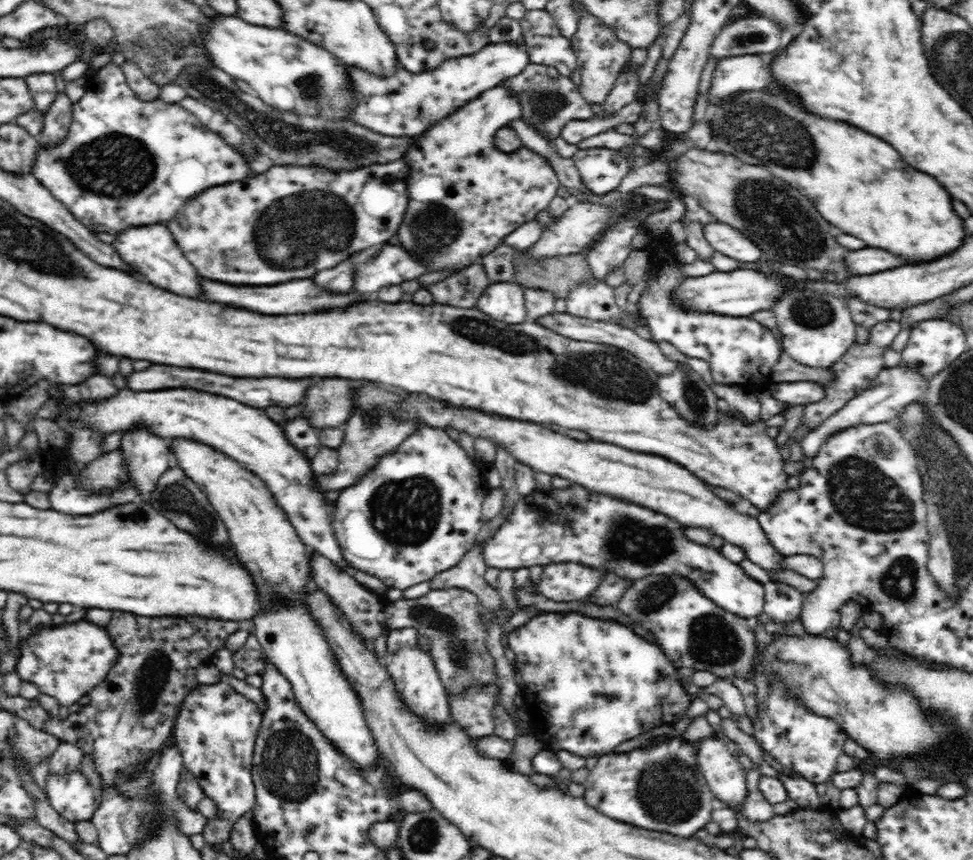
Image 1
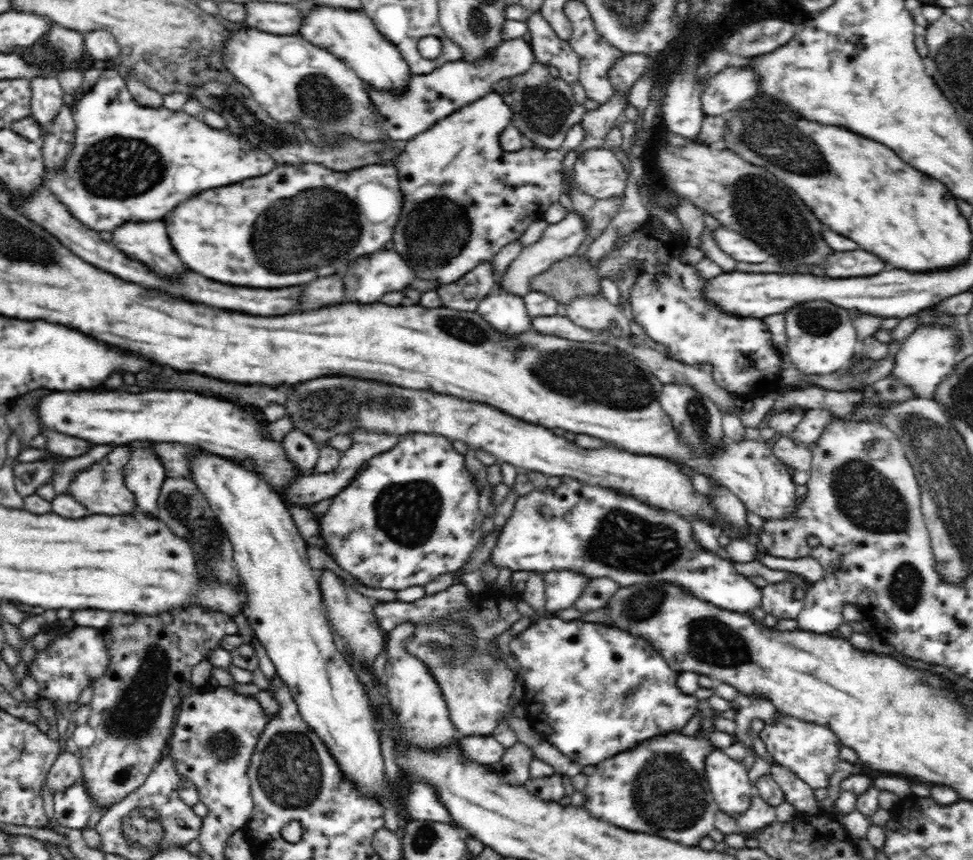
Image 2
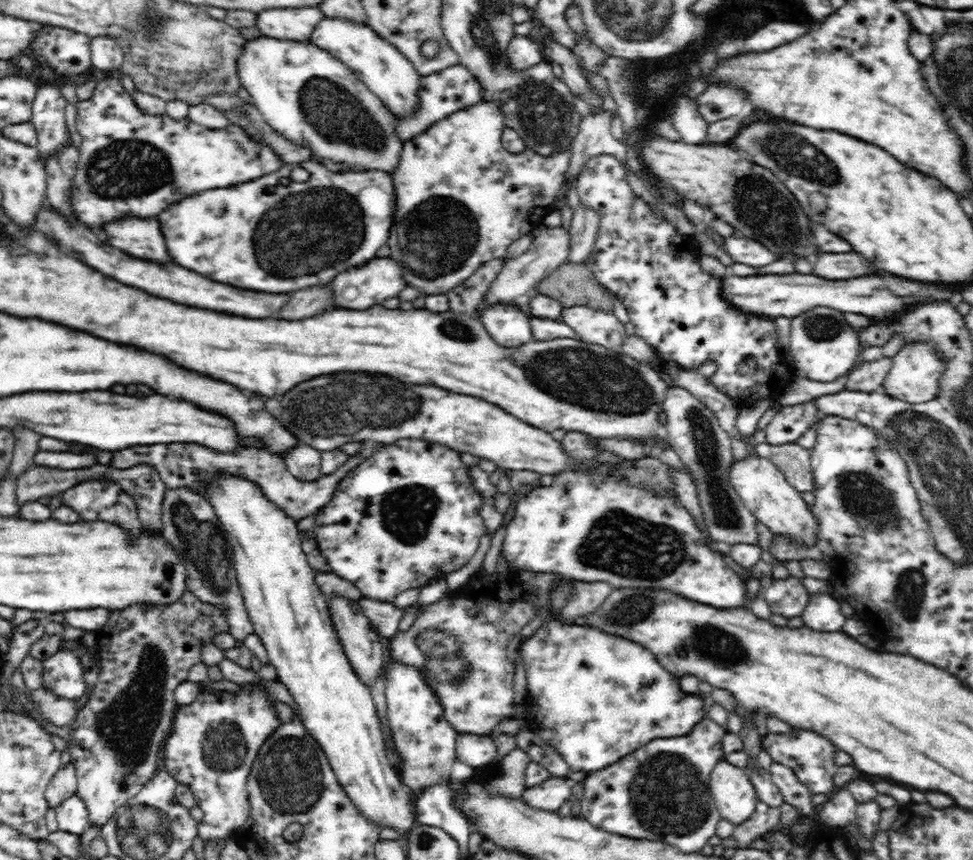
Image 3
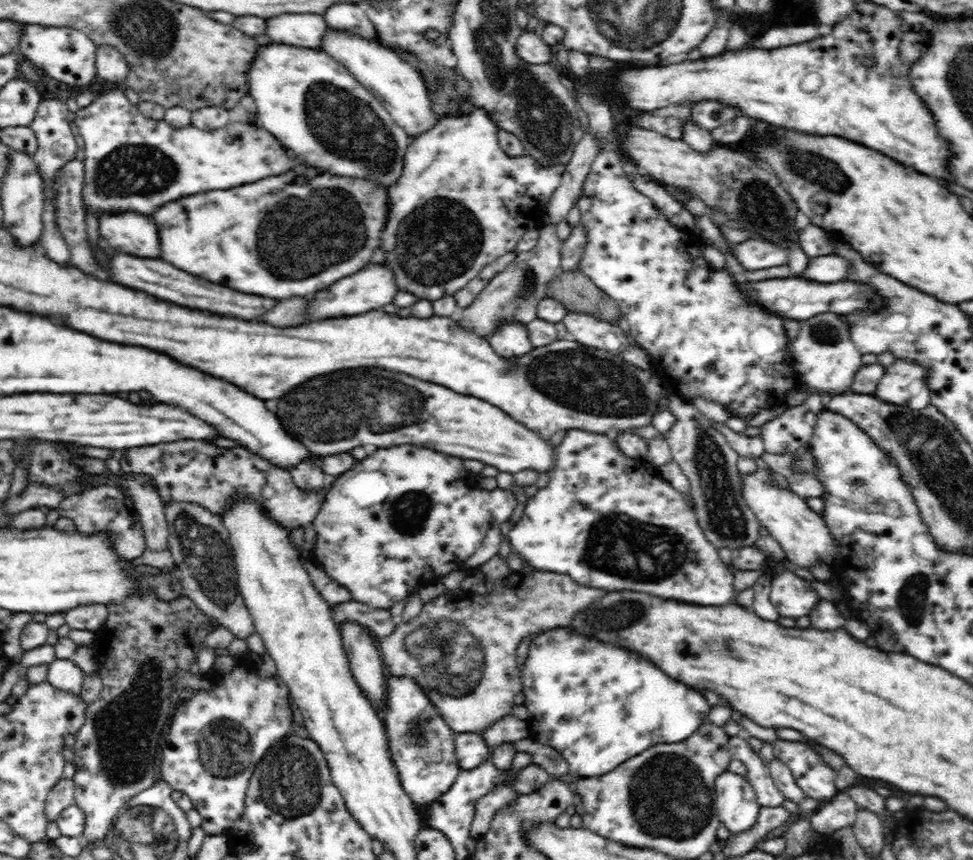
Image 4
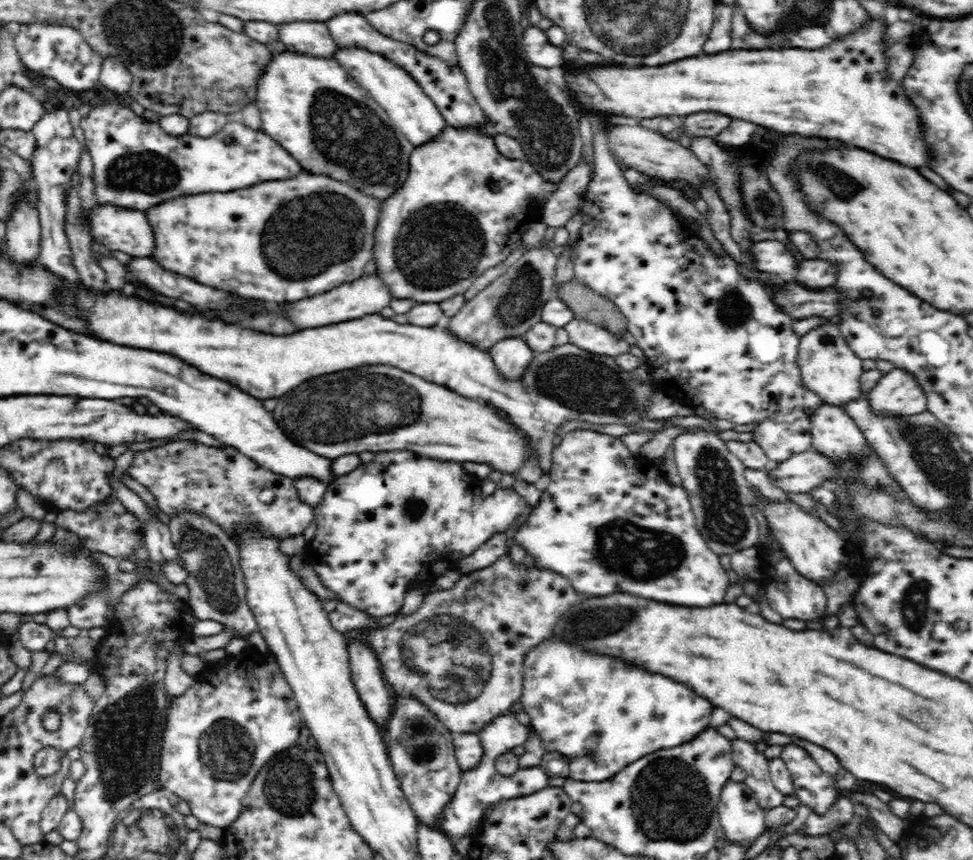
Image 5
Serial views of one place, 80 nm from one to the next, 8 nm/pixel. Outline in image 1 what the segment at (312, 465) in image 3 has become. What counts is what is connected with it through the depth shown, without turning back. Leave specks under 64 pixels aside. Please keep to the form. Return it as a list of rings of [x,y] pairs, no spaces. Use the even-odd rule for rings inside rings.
[[[298,416],[294,420],[287,421],[284,424],[286,438],[289,443],[297,448],[298,452],[304,453],[309,459],[314,458],[320,450],[319,430],[310,425],[304,416]]]

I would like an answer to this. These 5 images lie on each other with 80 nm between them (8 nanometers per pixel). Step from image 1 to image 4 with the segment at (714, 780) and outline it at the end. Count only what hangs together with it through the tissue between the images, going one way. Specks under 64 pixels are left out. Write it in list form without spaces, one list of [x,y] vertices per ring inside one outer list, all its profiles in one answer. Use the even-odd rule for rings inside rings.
[[[726,770],[716,779],[714,792],[718,818],[731,835],[750,830],[758,820],[761,806],[749,781]]]

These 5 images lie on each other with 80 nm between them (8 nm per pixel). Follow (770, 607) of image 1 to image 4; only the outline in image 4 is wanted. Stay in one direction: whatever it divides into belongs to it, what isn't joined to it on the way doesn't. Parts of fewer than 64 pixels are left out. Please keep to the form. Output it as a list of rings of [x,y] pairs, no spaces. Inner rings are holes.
[[[770,561],[769,566],[776,570],[776,574],[772,573],[769,599],[779,616],[794,619],[809,616],[821,600],[811,582],[788,570],[781,562]]]

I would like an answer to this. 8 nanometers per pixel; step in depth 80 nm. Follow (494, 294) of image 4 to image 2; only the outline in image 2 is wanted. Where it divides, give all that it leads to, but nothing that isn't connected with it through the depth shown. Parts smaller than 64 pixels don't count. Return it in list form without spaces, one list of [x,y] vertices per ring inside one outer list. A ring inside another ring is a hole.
[[[574,211],[568,212],[564,219],[555,224],[549,224],[538,242],[528,245],[521,250],[521,253],[508,266],[502,276],[500,284],[496,288],[501,288],[504,292],[511,292],[518,296],[526,296],[530,292],[530,280],[532,277],[546,271],[555,262],[564,260],[578,250],[578,247],[585,239],[585,222],[583,218]]]

